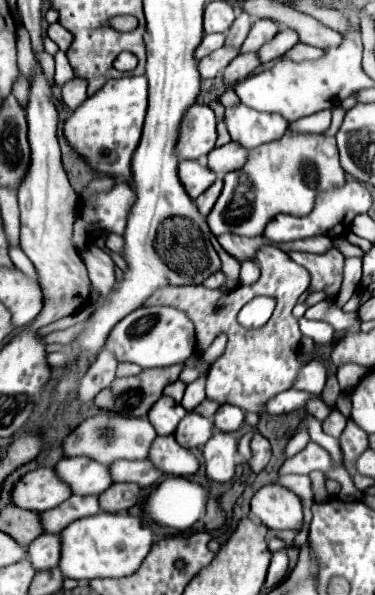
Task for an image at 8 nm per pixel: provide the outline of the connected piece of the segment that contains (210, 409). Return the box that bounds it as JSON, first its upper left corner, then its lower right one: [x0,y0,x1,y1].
[192,400,218,418]

